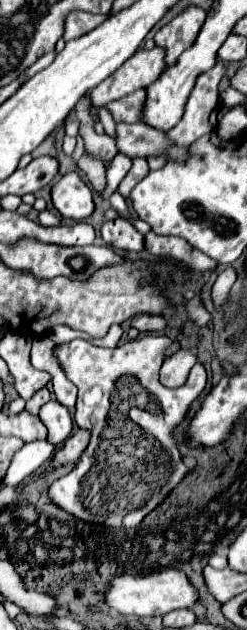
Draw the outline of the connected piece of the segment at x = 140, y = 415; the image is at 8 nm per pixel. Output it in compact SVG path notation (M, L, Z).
M147 333L113 349L91 345L85 339L73 339L71 343L55 347L61 367L65 369L67 377L79 387L77 411L73 419L79 427L91 429L91 443L81 455L77 467L49 487L49 497L53 503L79 519L101 525L121 525L129 529L137 527L141 519L149 511L153 511L153 507L157 507L157 503L161 503L161 499L187 475L187 467L183 465L181 453L175 447L175 439L171 433L183 421L191 401L203 391L207 377L203 363L195 363L187 381L181 387L165 387L159 381L159 369L171 345L173 339Z

